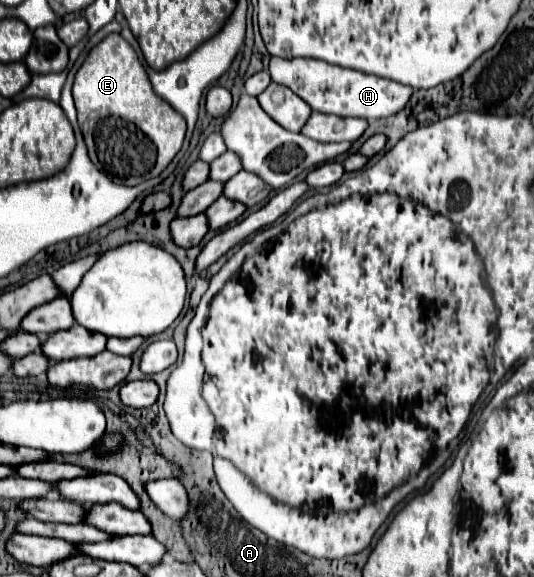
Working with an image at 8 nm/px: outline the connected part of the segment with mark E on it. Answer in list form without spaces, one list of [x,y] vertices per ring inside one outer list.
[[[120,34],[106,36],[90,50],[76,72],[72,92],[88,156],[112,182],[138,186],[162,174],[180,152],[186,134],[184,118],[152,90],[136,50]]]

